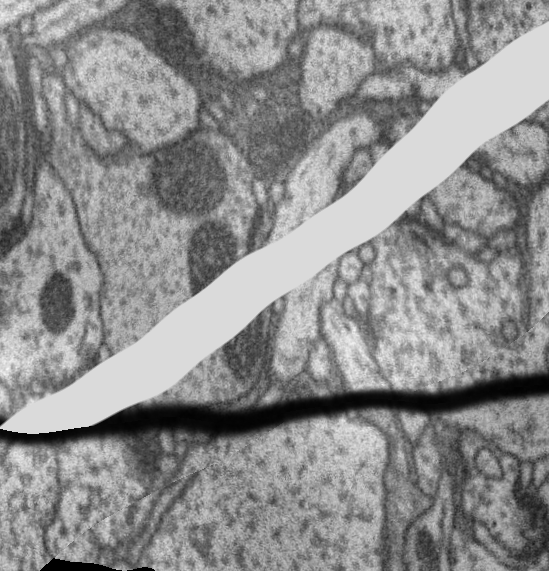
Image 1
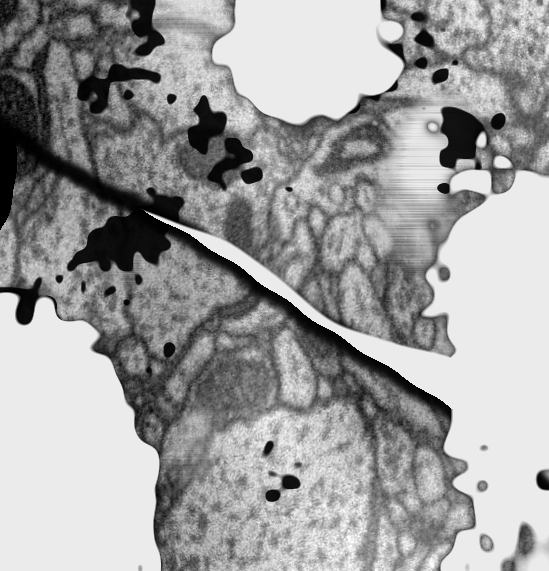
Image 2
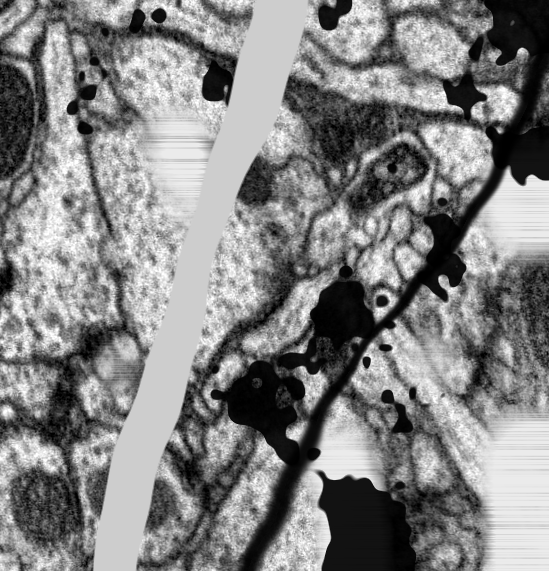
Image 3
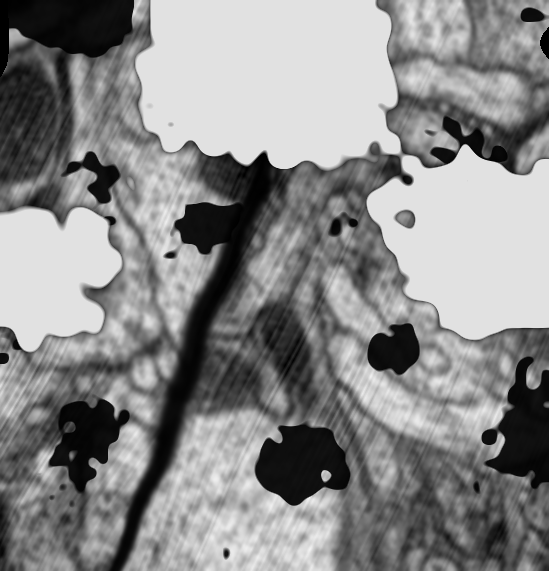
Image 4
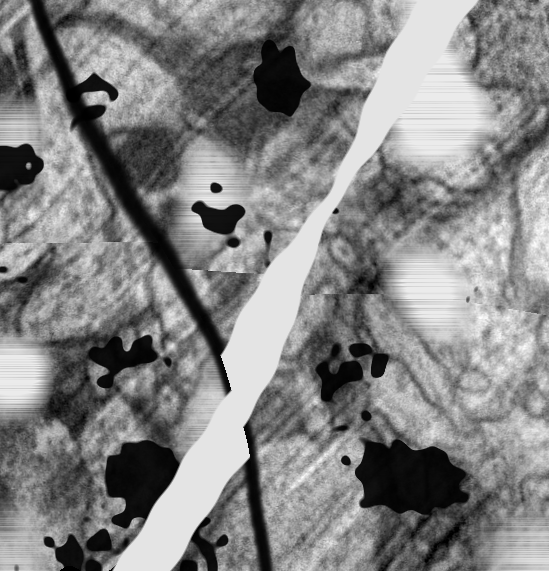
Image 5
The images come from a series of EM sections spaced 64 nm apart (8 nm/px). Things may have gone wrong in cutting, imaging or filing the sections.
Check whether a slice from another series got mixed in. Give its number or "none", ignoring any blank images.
none

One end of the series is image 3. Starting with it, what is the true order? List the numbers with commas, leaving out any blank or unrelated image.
3, 2, 5, 4, 1

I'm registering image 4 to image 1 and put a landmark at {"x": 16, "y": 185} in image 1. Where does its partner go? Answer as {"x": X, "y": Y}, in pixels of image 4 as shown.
{"x": 47, "y": 160}

